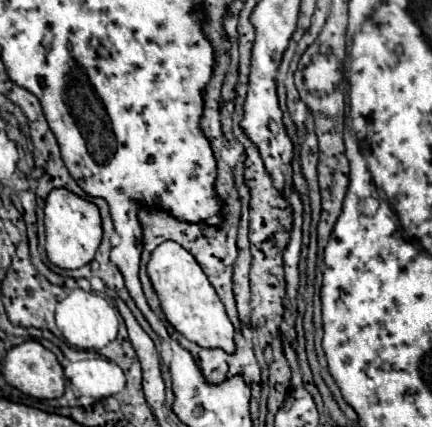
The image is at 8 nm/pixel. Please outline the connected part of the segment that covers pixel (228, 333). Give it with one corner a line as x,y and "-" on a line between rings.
170,240
160,244
148,262
148,276
158,292
168,322
180,334
184,334
188,340
194,340
202,348
221,348
229,354
235,351
234,326
228,320
218,294
190,252

